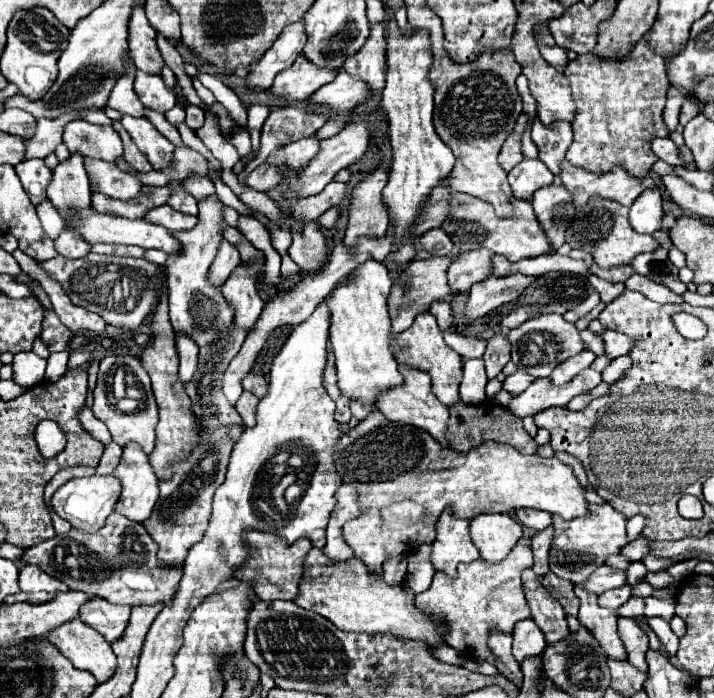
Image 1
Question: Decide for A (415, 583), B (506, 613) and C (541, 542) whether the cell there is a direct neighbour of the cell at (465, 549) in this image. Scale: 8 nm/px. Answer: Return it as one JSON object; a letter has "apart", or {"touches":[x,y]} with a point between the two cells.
{"A":{"touches":[430,560]},"B":{"touches":[456,568]},"C":"apart"}

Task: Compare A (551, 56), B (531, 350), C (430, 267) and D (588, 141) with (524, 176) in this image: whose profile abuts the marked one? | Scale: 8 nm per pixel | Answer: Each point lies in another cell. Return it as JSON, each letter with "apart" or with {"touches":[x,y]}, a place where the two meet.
{"A":"apart","B":"apart","C":"apart","D":"apart"}

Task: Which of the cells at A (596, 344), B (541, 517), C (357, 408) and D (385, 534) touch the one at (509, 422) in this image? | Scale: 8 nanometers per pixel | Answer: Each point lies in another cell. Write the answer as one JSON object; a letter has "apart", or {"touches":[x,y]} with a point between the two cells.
{"A":"apart","B":"apart","C":"apart","D":{"touches":[495,442]}}

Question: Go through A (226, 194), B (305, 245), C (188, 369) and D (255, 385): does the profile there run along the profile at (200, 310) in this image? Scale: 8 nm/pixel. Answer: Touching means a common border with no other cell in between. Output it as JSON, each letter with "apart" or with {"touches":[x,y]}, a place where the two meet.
{"A":{"touches":[219,199]},"B":"apart","C":{"touches":[189,337]},"D":"apart"}

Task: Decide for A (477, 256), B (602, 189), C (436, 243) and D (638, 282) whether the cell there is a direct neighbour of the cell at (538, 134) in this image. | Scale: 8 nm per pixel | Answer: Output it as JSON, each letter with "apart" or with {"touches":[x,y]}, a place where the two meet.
{"A":"apart","B":{"touches":[559,166]},"C":"apart","D":"apart"}

